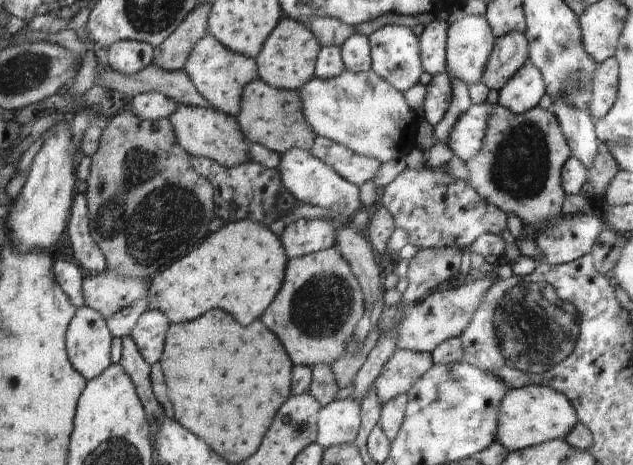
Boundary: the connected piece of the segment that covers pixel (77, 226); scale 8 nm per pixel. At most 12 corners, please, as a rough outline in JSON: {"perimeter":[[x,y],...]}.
{"perimeter":[[78,192],[66,238],[87,273],[108,260],[89,224],[88,197]]}

